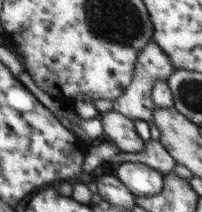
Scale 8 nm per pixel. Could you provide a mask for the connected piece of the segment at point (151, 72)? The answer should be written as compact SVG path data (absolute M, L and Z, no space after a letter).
M150 41L138 54L132 81L125 92L112 101L113 109L129 120L151 121L156 107L152 101L152 88L159 79L167 79L175 71L171 59L154 41Z

